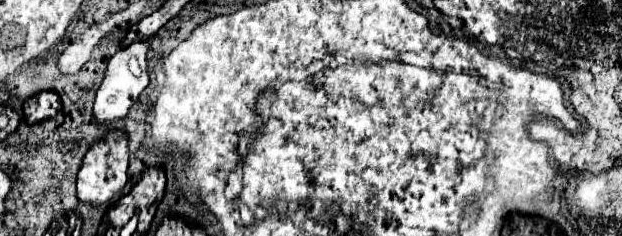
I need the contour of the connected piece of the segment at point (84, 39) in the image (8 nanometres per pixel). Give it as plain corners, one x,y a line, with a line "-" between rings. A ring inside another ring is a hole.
99,24
91,26
87,32
83,32
71,46
65,48
65,52
59,56
59,70
63,74
77,74
87,60
91,58
93,46
105,36

